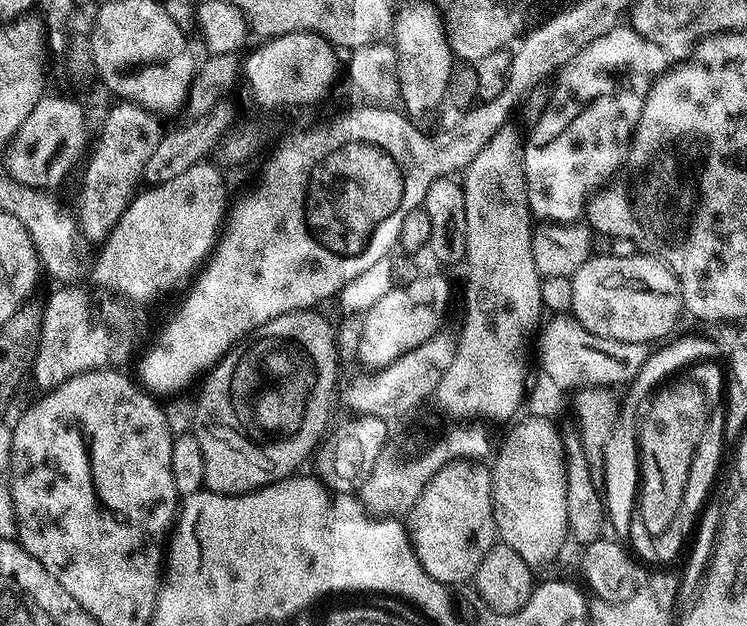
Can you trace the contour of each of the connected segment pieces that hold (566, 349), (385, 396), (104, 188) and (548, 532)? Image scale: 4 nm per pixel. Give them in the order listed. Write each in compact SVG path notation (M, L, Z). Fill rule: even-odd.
M556 314L539 329L540 364L548 375L549 385L560 390L575 390L583 386L627 385L638 374L650 355L649 345L638 342L618 342L590 334L571 314Z
M447 330L436 332L426 338L422 346L414 346L414 350L410 350L402 358L354 381L344 392L345 402L352 407L353 413L361 416L381 416L386 421L391 421L392 416L407 417L423 405L420 403L427 396L429 399L435 393L438 382L442 382L442 374L446 374L450 362L454 362L457 343L457 337L453 333L451 336ZM408 411L410 412L407 414Z
M116 102L109 110L104 130L100 134L100 142L84 176L84 189L80 192L78 232L94 246L100 246L107 240L114 226L118 226L126 206L141 187L144 167L159 146L162 135L159 122L161 123L157 113L147 112L137 104Z
M547 416L525 417L511 425L508 437L500 444L496 465L491 465L492 513L502 543L522 554L527 564L539 566L550 563L559 554L564 540L569 539L564 436Z

